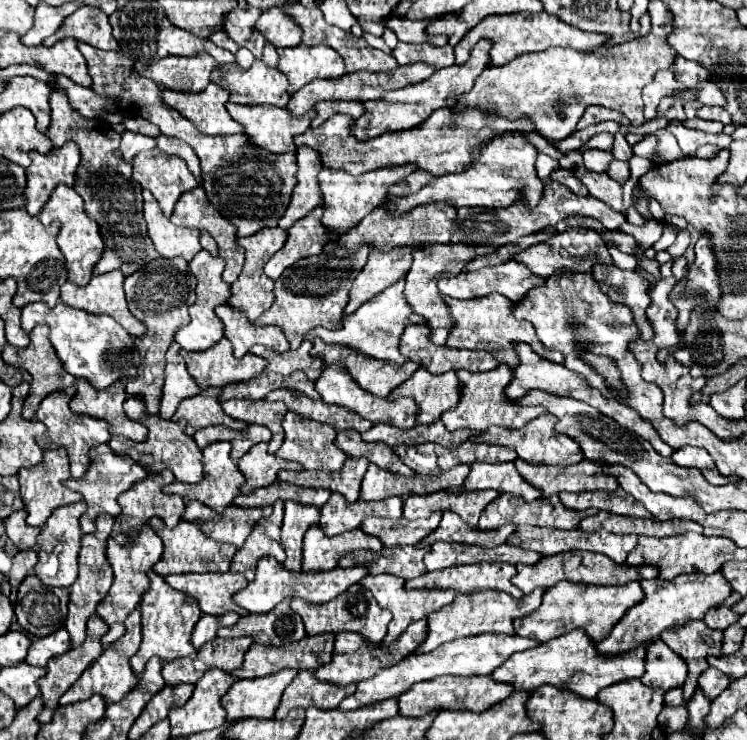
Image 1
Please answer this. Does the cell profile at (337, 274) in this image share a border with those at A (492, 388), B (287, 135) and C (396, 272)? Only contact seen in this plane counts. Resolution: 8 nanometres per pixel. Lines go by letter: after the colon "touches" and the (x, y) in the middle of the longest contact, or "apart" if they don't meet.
A: apart
B: apart
C: touches (354, 280)

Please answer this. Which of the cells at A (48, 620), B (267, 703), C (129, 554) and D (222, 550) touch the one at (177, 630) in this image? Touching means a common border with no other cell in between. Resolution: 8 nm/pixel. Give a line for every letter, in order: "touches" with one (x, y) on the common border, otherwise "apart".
A: apart
B: apart
C: touches (148, 586)
D: touches (157, 573)

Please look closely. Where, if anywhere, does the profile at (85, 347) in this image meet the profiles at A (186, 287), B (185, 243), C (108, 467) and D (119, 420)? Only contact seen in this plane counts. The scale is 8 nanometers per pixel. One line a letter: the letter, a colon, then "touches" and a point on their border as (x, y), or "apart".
A: touches (140, 360)
B: apart
C: apart
D: touches (97, 387)

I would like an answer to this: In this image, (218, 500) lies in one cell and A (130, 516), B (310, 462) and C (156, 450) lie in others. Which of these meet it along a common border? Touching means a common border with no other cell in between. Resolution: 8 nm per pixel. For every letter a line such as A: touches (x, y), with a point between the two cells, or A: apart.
A: touches (172, 494)
B: apart
C: touches (202, 472)

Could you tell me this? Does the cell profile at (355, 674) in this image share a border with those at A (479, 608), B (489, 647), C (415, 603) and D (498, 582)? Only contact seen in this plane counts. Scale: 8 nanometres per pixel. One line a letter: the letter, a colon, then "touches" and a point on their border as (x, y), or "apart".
A: touches (425, 635)
B: touches (386, 667)
C: touches (403, 631)
D: apart

